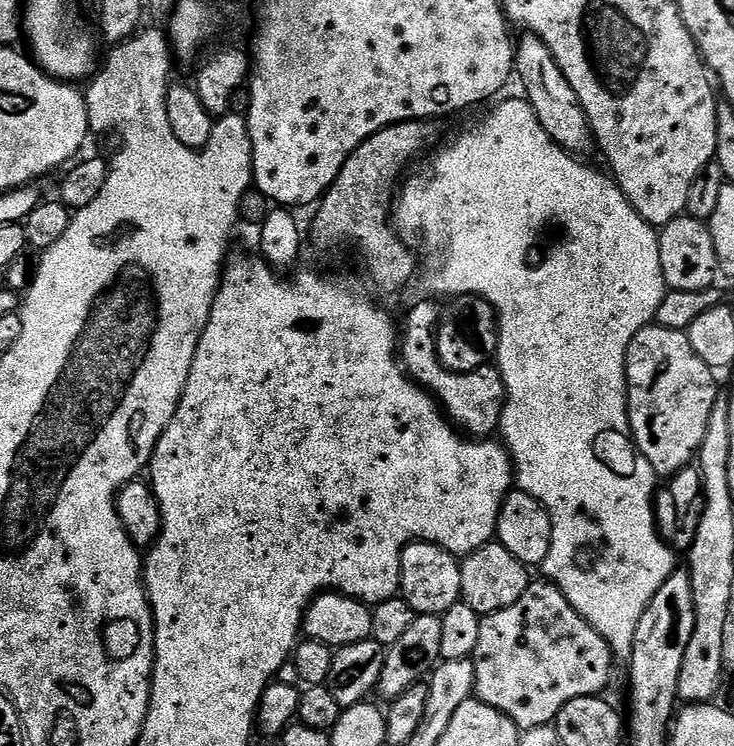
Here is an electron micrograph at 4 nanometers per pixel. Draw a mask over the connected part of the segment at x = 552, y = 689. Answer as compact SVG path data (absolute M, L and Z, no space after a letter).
M547 578L539 579L529 583L526 594L522 594L514 606L506 606L506 610L491 612L481 619L474 657L475 699L506 714L521 730L551 725L562 706L566 706L566 702L574 702L574 698L600 696L612 676L614 661L608 640L602 638L602 634L598 634L598 630L594 630L594 626L590 626L574 606L570 606L570 602L566 602L556 584Z

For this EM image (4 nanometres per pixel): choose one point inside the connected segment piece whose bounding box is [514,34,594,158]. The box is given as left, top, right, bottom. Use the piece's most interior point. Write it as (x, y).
(560, 110)

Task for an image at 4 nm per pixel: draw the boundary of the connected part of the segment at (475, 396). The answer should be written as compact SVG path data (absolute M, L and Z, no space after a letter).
M435 299L432 300L418 301L409 310L404 324L402 320L402 331L398 336L398 359L409 377L425 392L436 397L448 419L461 433L472 438L491 437L499 429L506 399L500 369L485 366L473 372L451 372L442 366L436 353L436 327L440 325L442 308L435 304Z

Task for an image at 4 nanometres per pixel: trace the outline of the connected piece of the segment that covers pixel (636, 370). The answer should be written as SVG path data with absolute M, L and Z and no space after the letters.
M653 322L634 334L626 354L628 421L636 448L657 477L675 476L705 447L708 423L716 408L716 376L714 369L694 354L687 331L670 330Z

